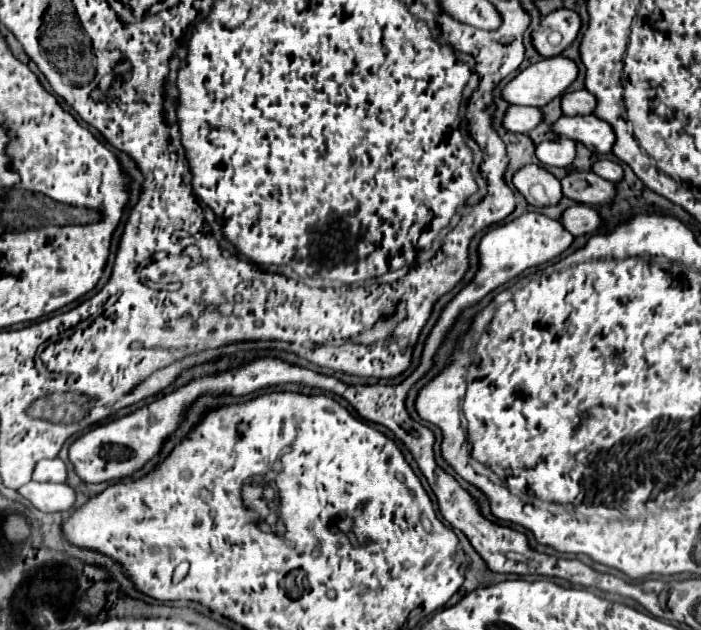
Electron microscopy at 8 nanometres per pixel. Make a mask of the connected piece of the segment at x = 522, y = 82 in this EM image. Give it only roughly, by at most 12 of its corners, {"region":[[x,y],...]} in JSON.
{"region":[[552,56],[522,70],[502,96],[542,108],[576,78],[574,60]]}

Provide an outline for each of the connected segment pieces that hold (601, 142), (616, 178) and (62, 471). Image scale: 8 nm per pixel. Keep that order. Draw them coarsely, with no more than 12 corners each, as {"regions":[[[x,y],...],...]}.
{"regions":[[[562,116],[554,130],[608,154],[616,134],[608,122],[590,116]],[[598,160],[592,172],[610,182],[622,182],[624,172],[618,162]],[[60,458],[38,462],[32,480],[66,482],[66,464]]]}

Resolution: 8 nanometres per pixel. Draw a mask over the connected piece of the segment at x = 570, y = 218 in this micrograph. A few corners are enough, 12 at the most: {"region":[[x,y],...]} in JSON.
{"region":[[576,204],[562,214],[574,236],[592,234],[604,218],[598,210]]}

